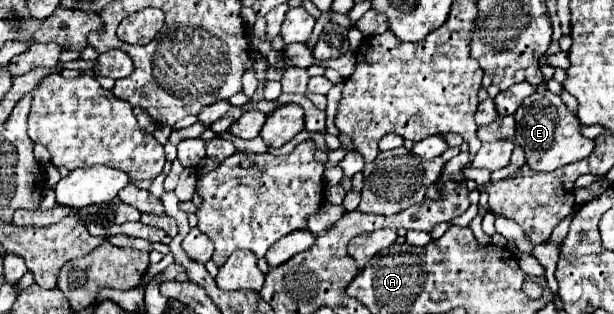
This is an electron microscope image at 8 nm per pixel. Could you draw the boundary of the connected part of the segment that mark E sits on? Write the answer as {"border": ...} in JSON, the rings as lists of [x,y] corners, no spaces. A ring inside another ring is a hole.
{"border":[[[543,84],[537,86],[537,92],[523,100],[515,112],[515,144],[523,148],[525,162],[537,172],[553,172],[571,162],[583,160],[593,152],[595,142],[579,134],[579,120],[573,116],[559,96],[551,94]]]}

